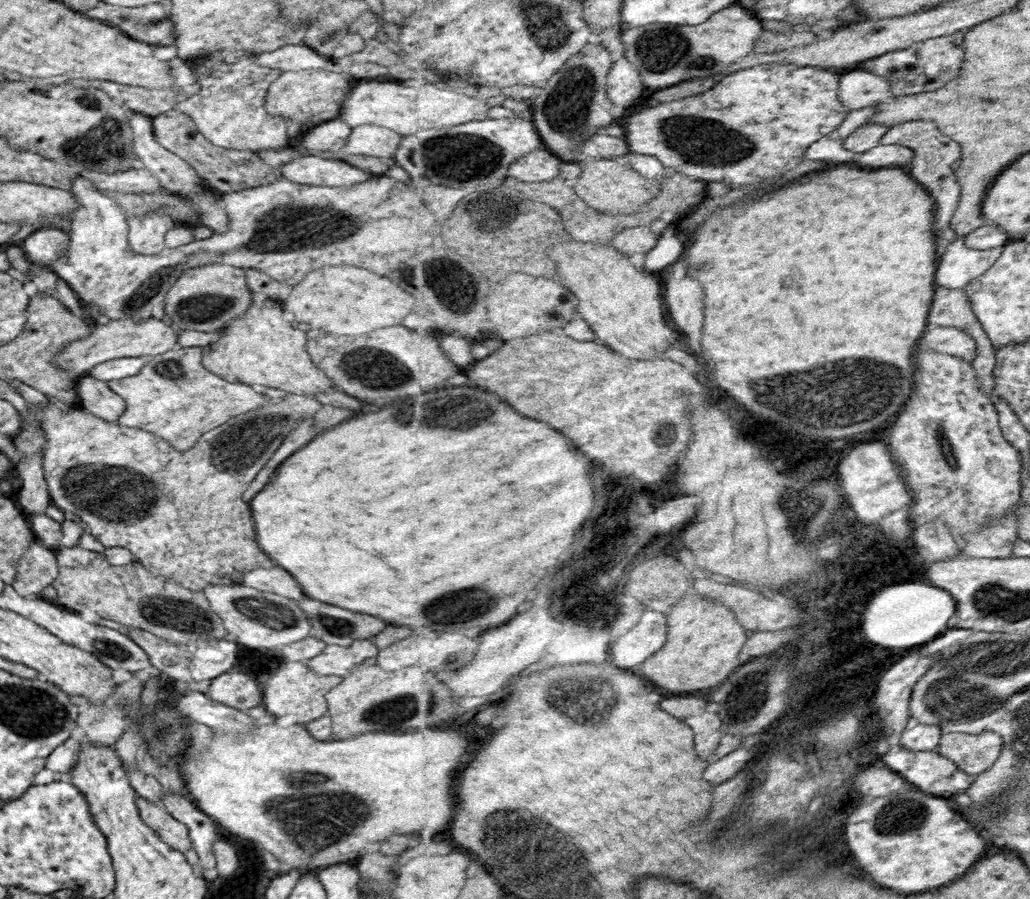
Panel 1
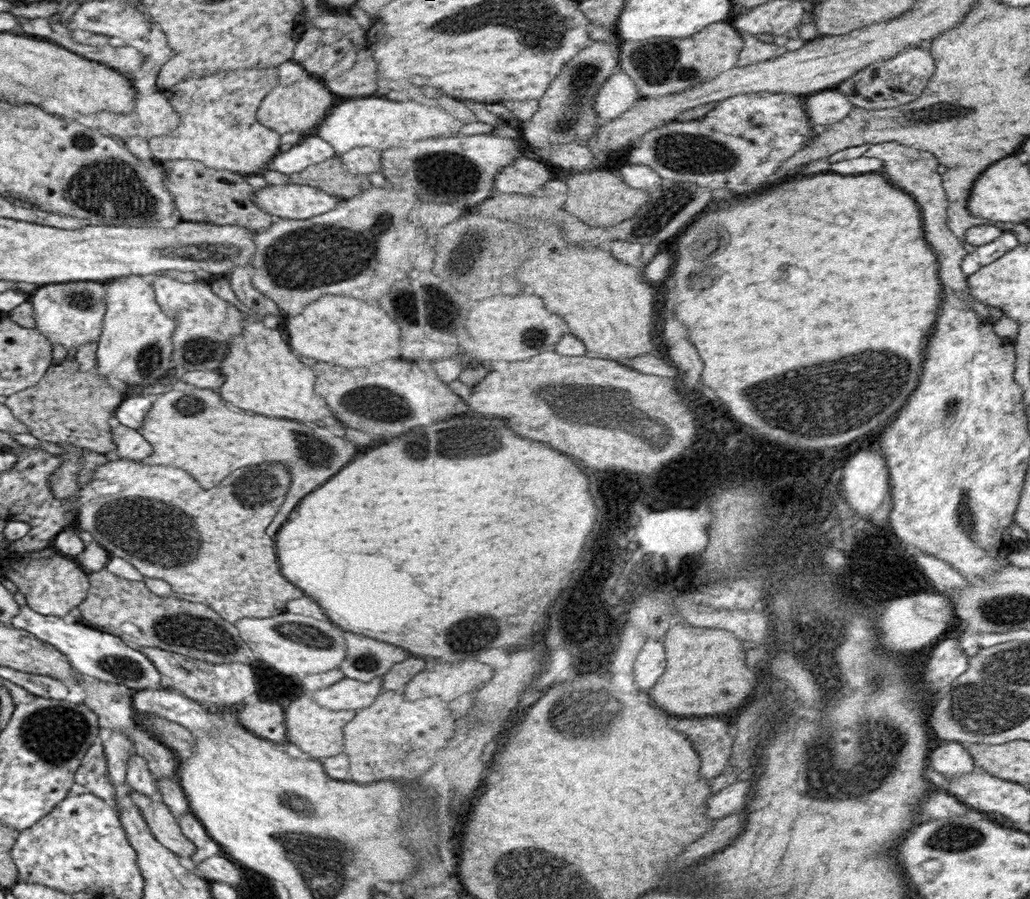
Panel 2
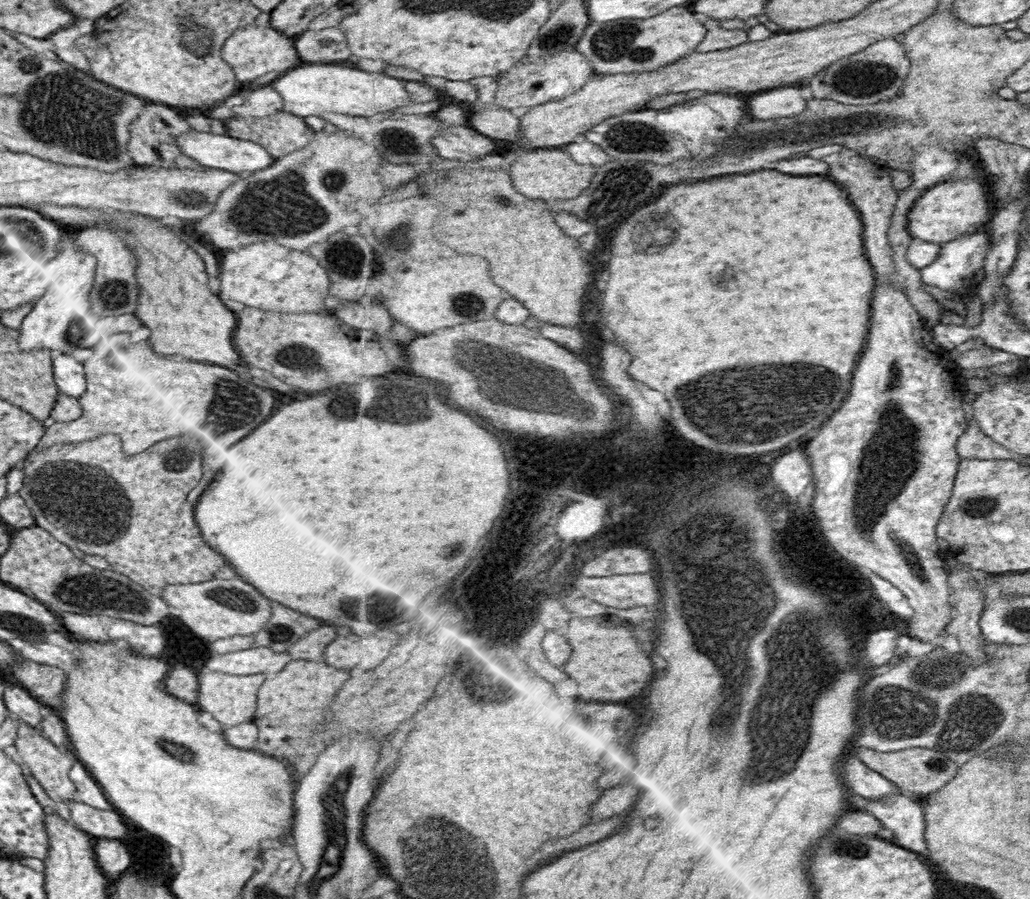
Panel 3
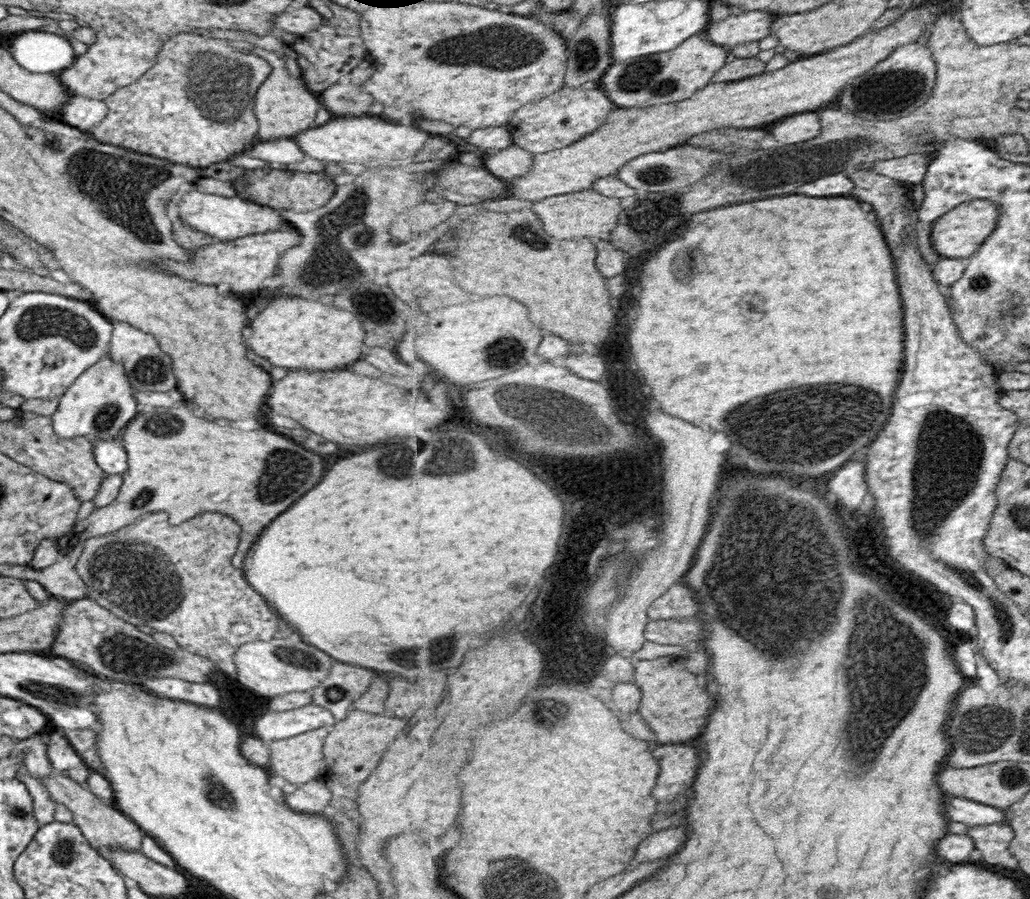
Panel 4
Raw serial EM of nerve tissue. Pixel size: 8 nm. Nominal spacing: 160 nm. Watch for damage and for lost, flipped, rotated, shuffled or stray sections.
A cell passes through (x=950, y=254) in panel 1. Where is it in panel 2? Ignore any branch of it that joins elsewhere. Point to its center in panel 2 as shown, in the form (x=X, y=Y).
(x=983, y=255)

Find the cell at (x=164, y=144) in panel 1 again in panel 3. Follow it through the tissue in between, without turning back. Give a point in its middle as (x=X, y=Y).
(x=151, y=143)

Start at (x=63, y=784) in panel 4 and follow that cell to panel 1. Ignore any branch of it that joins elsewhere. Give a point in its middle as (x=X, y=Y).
(x=172, y=833)

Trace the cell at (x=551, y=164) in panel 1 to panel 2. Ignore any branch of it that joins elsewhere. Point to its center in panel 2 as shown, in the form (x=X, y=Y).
(x=525, y=176)

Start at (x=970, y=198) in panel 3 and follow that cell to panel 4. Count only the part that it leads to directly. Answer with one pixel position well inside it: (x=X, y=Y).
(x=962, y=233)

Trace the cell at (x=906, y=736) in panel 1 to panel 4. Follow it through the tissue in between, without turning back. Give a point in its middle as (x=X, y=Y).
(x=962, y=809)

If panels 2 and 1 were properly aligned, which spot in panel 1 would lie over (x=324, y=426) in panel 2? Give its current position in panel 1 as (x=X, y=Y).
(x=304, y=390)

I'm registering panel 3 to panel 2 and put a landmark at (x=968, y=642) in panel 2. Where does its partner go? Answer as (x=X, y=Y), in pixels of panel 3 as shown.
(x=886, y=642)

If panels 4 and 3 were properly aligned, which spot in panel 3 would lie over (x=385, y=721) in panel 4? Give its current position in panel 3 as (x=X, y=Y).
(x=320, y=671)

